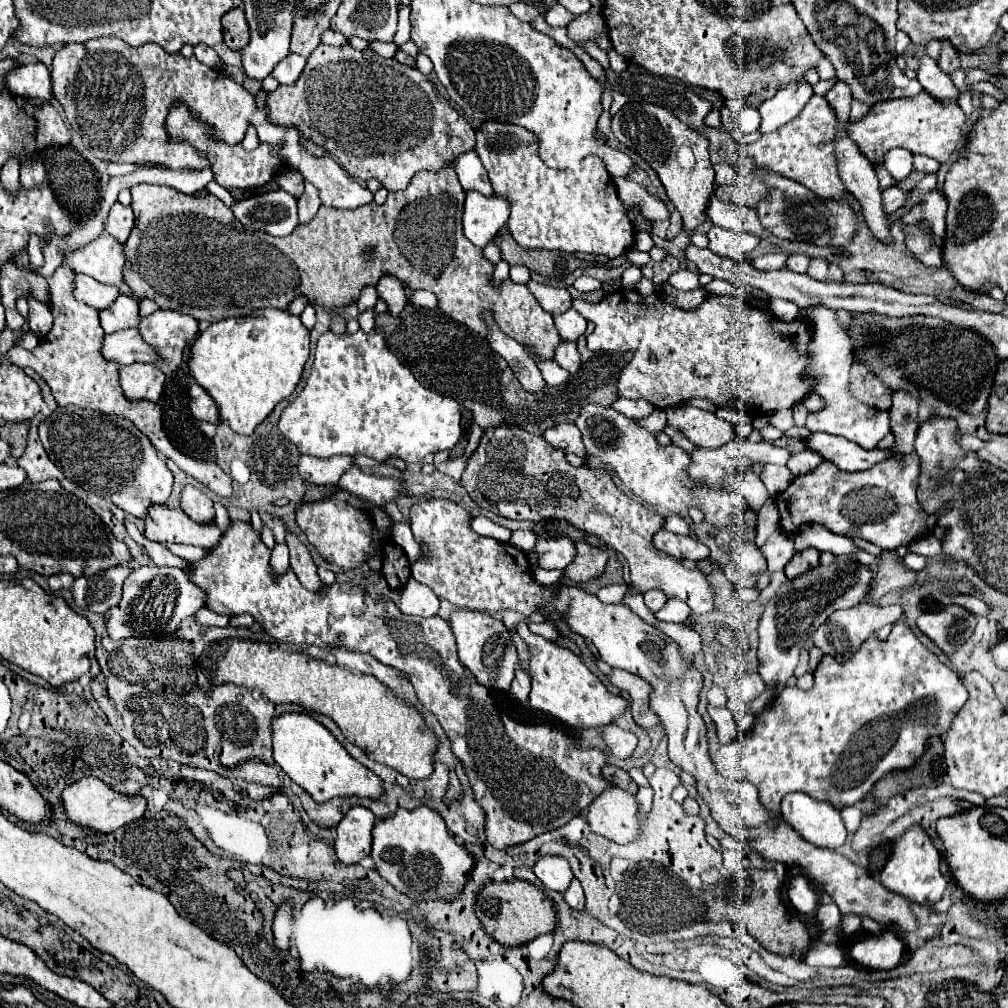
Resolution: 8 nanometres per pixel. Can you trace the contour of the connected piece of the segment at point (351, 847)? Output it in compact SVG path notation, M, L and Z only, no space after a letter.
M362 805L350 807L336 827L336 855L342 863L354 865L370 855L374 813Z

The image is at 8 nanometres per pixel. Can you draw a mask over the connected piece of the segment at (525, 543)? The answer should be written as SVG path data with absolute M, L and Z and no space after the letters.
M514 531L510 543L512 543L514 547L520 547L524 553L528 553L528 551L532 551L534 545L536 545L536 535L534 535L532 531Z

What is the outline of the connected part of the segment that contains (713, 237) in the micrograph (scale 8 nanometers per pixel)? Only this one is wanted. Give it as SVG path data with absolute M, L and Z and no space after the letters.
M716 225L708 231L708 239L710 251L714 251L716 255L730 257L734 261L746 261L746 255L760 243L760 237L754 233L726 231Z

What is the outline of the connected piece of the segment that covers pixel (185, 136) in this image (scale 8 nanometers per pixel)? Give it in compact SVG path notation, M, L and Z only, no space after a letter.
M178 101L174 107L170 107L168 119L166 119L166 133L168 133L168 139L172 143L188 143L194 147L194 151L200 157L206 157L210 161L210 169L214 173L214 179L218 181L218 185L222 185L226 189L262 187L276 177L280 167L282 169L288 167L286 159L280 157L280 149L282 149L280 145L260 143L254 151L246 151L240 143L228 145L226 141L214 139L214 127L208 123L200 123L200 117L196 117L184 101Z

